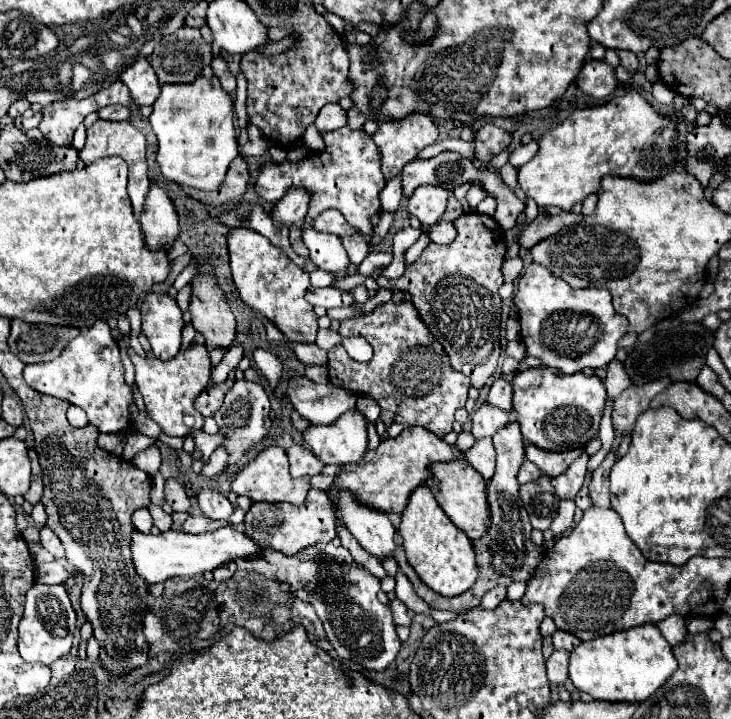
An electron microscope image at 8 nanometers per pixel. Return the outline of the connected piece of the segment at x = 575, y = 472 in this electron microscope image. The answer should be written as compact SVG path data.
M584 452L584 456L576 458L568 466L566 472L562 472L556 478L552 478L552 486L554 486L558 498L574 498L580 492L580 488L584 486L584 480L586 480L588 460L590 460L590 456Z

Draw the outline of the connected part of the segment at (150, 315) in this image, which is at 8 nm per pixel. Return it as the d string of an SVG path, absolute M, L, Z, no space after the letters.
M150 292L140 304L142 332L150 340L152 354L160 360L170 360L180 350L182 340L182 310L168 294Z

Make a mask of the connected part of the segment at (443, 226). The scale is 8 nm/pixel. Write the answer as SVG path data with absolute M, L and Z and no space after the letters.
M440 222L440 224L432 224L432 226L422 226L422 232L426 232L430 236L432 242L436 244L450 244L456 238L456 228L453 222Z

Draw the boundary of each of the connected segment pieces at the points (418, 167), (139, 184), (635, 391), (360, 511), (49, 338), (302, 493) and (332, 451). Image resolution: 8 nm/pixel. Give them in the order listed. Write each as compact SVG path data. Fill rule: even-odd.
M440 152L434 158L428 160L412 160L402 168L402 192L406 198L412 196L412 192L422 184L434 184L442 186L446 190L452 190L464 182L476 182L478 170L472 166L472 162L464 160L456 152Z
M98 120L86 132L88 132L88 138L86 138L84 148L80 150L80 160L84 164L92 164L98 158L120 156L128 164L128 170L130 170L128 194L130 194L130 200L132 200L134 216L140 218L146 194L150 190L150 178L148 178L148 170L146 170L146 138L144 138L144 134L140 130L136 130L130 122L106 122L106 120Z
M654 380L644 386L630 386L626 388L616 400L614 400L614 410L612 410L612 428L614 434L620 438L630 436L636 418L650 406L650 400L662 392L670 380Z
M340 492L336 504L346 528L364 550L380 560L394 556L398 532L384 512L374 512L372 508L366 508L364 504L356 502L350 492Z
M12 320L8 344L24 364L36 364L36 362L58 358L64 346L76 336L78 336L78 328L52 326L52 324L30 326L30 324ZM24 336L30 336L30 344L26 348L20 346L20 340Z
M270 446L262 450L232 482L232 492L238 496L248 496L252 502L288 502L294 506L304 504L310 490L310 478L292 478L288 472L288 458L284 448Z
M346 412L336 424L310 424L302 438L324 464L360 462L366 452L366 418L362 412Z

